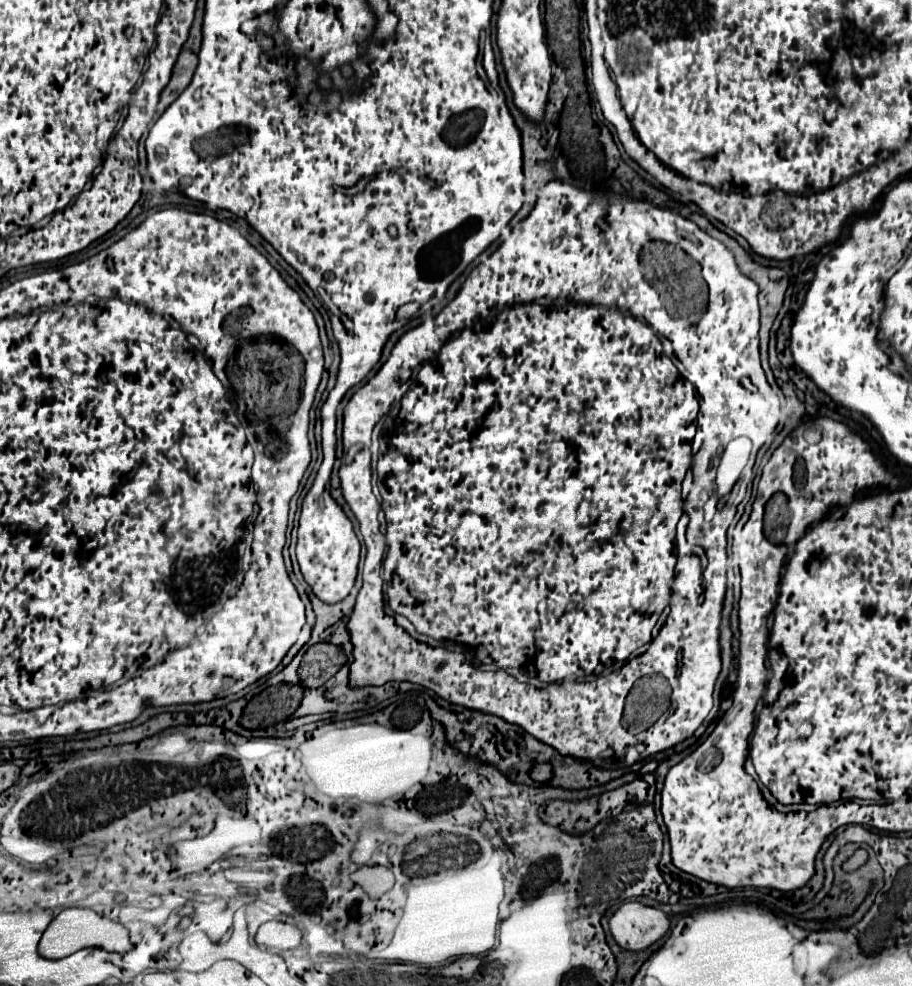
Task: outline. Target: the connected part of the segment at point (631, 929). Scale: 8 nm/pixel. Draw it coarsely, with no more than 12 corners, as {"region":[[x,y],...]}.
{"region":[[625,902],[609,920],[615,942],[645,950],[669,930],[665,912]]}

